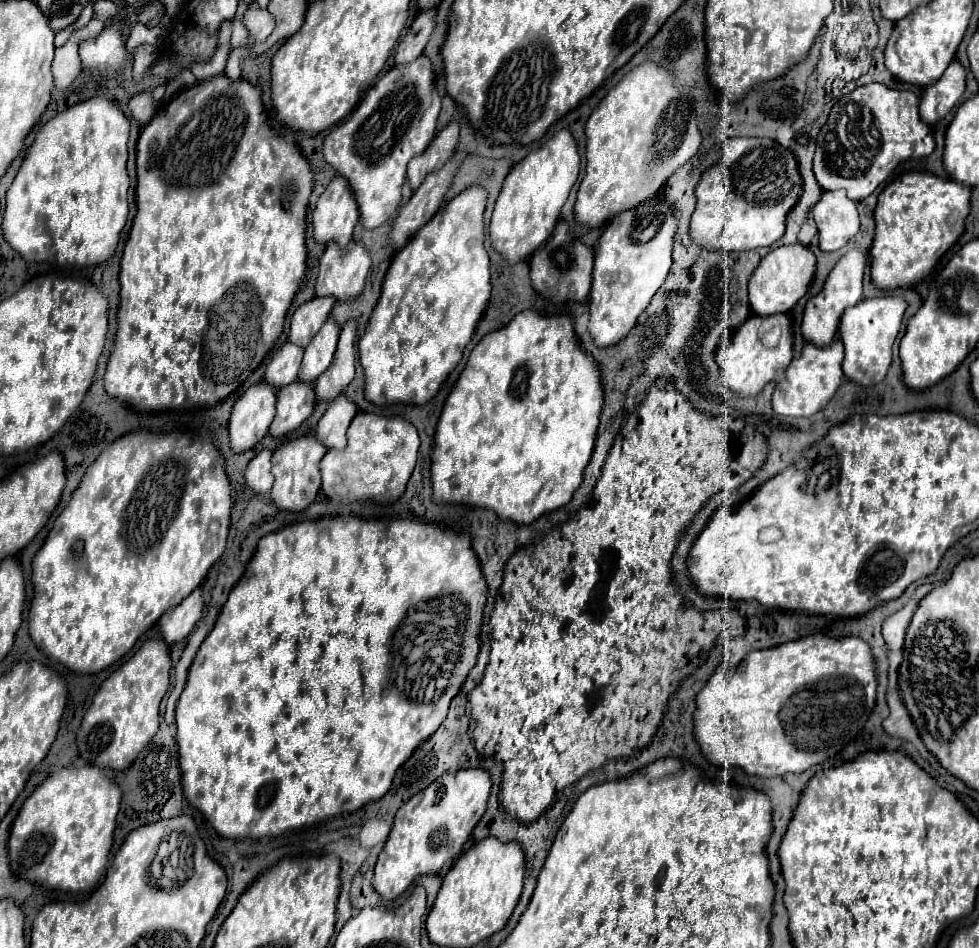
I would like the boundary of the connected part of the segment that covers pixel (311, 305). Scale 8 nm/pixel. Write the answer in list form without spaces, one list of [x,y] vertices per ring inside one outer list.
[[[314,297],[312,301],[302,303],[292,315],[288,339],[306,347],[310,343],[310,339],[322,327],[326,317],[330,315],[334,303],[336,303],[334,297]]]

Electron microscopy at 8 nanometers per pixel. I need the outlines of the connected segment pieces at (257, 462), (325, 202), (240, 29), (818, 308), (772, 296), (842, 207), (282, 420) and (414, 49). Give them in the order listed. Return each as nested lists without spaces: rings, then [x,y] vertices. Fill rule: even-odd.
[[[262,449],[250,463],[246,469],[246,483],[252,491],[256,493],[268,493],[272,489],[274,483],[274,475],[272,475],[272,463],[270,463],[272,451]]]
[[[334,177],[332,183],[322,193],[316,211],[312,215],[314,239],[318,243],[336,241],[346,245],[352,239],[352,231],[360,219],[358,203],[354,191],[348,185],[346,177]]]
[[[234,17],[234,19],[232,19],[232,37],[230,37],[230,45],[232,45],[232,47],[238,47],[238,45],[242,45],[242,43],[246,41],[246,37],[248,37],[248,33],[246,33],[244,25]]]
[[[852,249],[848,251],[836,265],[834,269],[830,271],[828,275],[828,281],[824,283],[822,291],[808,299],[806,303],[806,309],[804,309],[804,321],[802,321],[802,333],[804,333],[804,339],[818,345],[818,347],[824,347],[824,345],[830,345],[836,335],[838,335],[838,323],[840,323],[840,317],[844,313],[844,309],[848,307],[854,307],[860,299],[862,299],[862,277],[864,277],[864,267],[866,267],[866,255]]]
[[[782,245],[778,249],[772,249],[756,267],[748,281],[748,293],[750,293],[750,307],[756,315],[774,315],[774,313],[788,313],[808,291],[808,285],[814,277],[816,269],[816,257],[814,253],[802,245]]]
[[[824,191],[812,207],[812,217],[820,235],[822,251],[838,251],[858,233],[860,217],[856,201],[848,199],[846,191]]]
[[[294,381],[278,389],[276,417],[270,425],[270,435],[282,437],[298,429],[312,415],[314,403],[316,403],[316,391],[312,383]]]
[[[436,7],[420,11],[418,17],[414,19],[410,31],[406,33],[406,37],[400,41],[394,61],[396,63],[410,63],[416,57],[420,57],[424,47],[428,45],[434,29],[436,29]]]

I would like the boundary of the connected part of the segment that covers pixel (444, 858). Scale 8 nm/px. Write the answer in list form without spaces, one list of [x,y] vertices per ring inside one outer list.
[[[460,769],[456,773],[444,773],[440,779],[430,783],[424,791],[420,791],[418,795],[412,795],[398,809],[398,813],[394,817],[392,831],[388,835],[388,841],[386,841],[382,853],[378,855],[378,861],[374,867],[374,881],[372,883],[382,899],[386,899],[386,901],[396,899],[398,895],[402,895],[410,887],[410,883],[418,875],[440,873],[442,869],[446,869],[448,865],[452,865],[458,859],[472,829],[486,813],[486,801],[490,795],[490,787],[492,787],[492,781],[490,781],[488,771],[484,771],[484,769]]]

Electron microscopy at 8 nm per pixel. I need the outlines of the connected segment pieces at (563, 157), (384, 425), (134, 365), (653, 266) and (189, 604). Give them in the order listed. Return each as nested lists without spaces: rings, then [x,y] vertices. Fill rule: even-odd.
[[[568,129],[556,131],[544,145],[528,153],[520,163],[512,167],[504,179],[490,219],[492,245],[500,255],[504,255],[508,263],[518,263],[530,257],[550,237],[556,221],[560,219],[560,209],[578,179],[578,171],[580,155]]]
[[[358,413],[348,427],[348,445],[346,449],[330,449],[320,461],[322,473],[322,491],[332,501],[396,501],[412,475],[416,465],[420,439],[416,427],[400,415],[374,415]]]
[[[218,75],[186,91],[180,91],[166,107],[158,107],[156,115],[142,129],[136,145],[136,175],[136,215],[120,259],[118,333],[104,375],[106,393],[134,405],[140,411],[216,405],[244,383],[244,379],[260,365],[264,355],[272,349],[274,341],[282,333],[286,311],[306,273],[306,211],[314,189],[314,171],[300,149],[290,145],[284,137],[276,135],[266,123],[260,89],[248,81],[230,81],[226,75]]]
[[[662,195],[646,199],[630,211],[614,215],[594,247],[594,273],[590,289],[590,323],[588,331],[598,347],[618,343],[636,325],[638,315],[648,307],[654,293],[662,287],[672,267],[674,235],[678,215]]]
[[[196,589],[178,607],[166,611],[158,621],[164,641],[168,645],[172,645],[172,643],[184,639],[200,621],[202,609],[204,609],[202,589]]]

